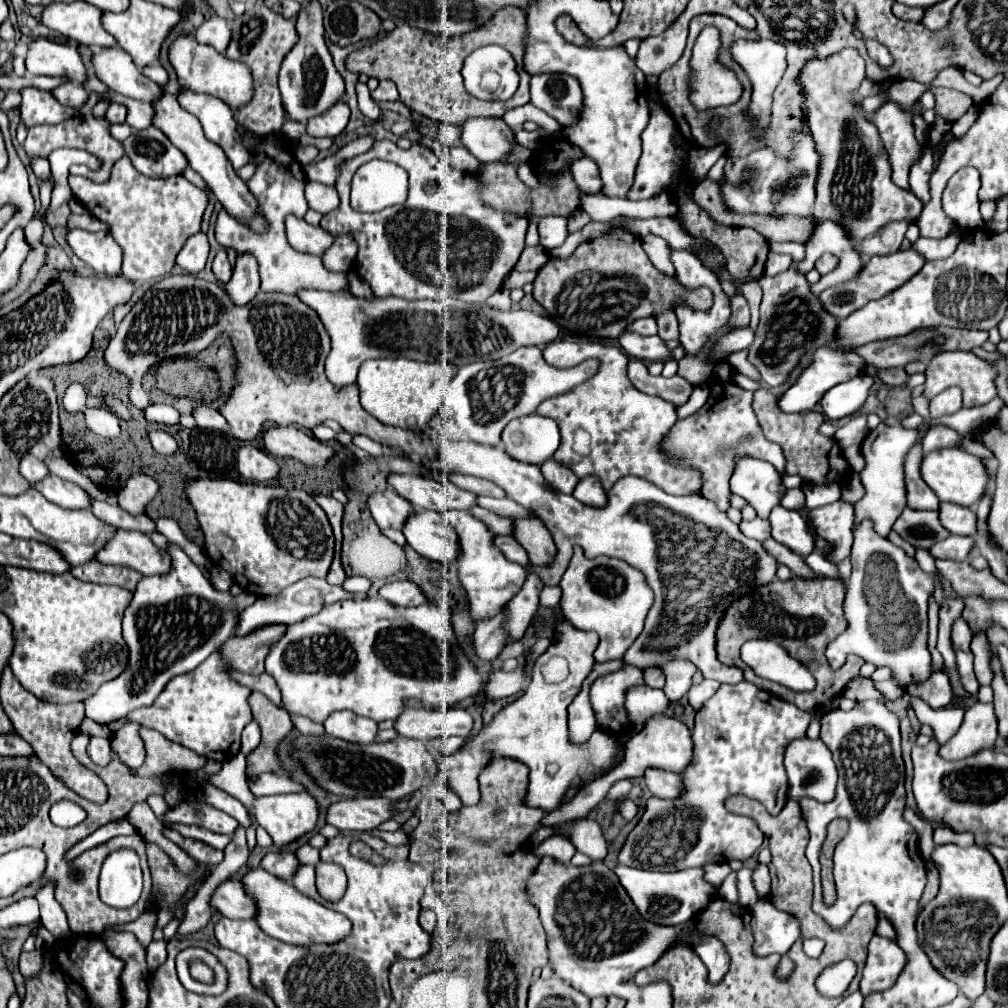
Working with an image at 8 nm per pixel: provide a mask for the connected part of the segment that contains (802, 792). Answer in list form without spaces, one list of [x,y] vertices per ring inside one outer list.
[[[794,740],[788,744],[784,754],[784,766],[790,780],[790,798],[802,800],[802,798],[814,798],[818,802],[830,802],[836,796],[836,782],[838,782],[838,770],[832,760],[832,752],[826,748],[822,740]]]

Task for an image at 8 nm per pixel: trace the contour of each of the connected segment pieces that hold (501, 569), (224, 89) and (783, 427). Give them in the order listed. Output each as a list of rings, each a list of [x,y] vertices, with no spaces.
[[[448,510],[444,514],[444,520],[460,536],[462,554],[458,558],[458,576],[460,576],[462,586],[466,588],[472,618],[474,618],[474,622],[478,622],[480,618],[490,618],[496,612],[500,612],[502,604],[506,604],[508,600],[512,600],[518,594],[518,590],[522,588],[522,584],[526,580],[526,568],[522,568],[516,562],[506,560],[502,556],[502,552],[498,548],[494,548],[494,544],[492,544],[494,534],[488,530],[488,526],[484,522],[474,518],[470,512]]]
[[[184,36],[172,42],[168,56],[172,66],[176,68],[178,82],[182,86],[194,92],[208,92],[212,96],[218,96],[220,100],[230,104],[232,110],[246,104],[252,98],[252,78],[248,66],[242,62],[232,62],[224,54],[218,54],[214,48],[198,44],[194,36]]]
[[[760,390],[754,394],[754,412],[758,416],[758,424],[764,432],[764,436],[770,442],[776,442],[782,446],[784,456],[788,460],[786,474],[798,474],[808,478],[812,484],[830,484],[830,482],[842,482],[842,476],[848,476],[848,462],[842,456],[840,446],[834,438],[826,438],[818,432],[820,424],[824,422],[824,416],[820,412],[802,412],[802,414],[786,414],[778,408],[774,402],[772,392]]]

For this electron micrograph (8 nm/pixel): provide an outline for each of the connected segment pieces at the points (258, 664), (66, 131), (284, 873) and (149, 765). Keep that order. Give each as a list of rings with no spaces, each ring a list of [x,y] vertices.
[[[270,624],[270,628],[262,628],[254,632],[254,636],[230,638],[226,644],[220,646],[220,652],[234,670],[246,674],[260,674],[265,672],[266,654],[276,644],[276,640],[286,632],[286,628],[288,626],[282,624]]]
[[[84,114],[84,116],[76,116],[76,118],[70,118],[62,124],[42,124],[42,126],[32,126],[28,130],[28,138],[24,142],[24,150],[30,158],[48,158],[48,154],[56,148],[80,148],[80,150],[88,150],[92,154],[96,154],[104,166],[100,168],[100,172],[92,172],[90,168],[86,168],[84,165],[73,165],[70,168],[71,175],[86,176],[88,180],[92,182],[106,182],[110,178],[110,170],[114,166],[116,160],[122,158],[122,142],[112,138],[110,134],[110,122],[102,116],[102,118],[96,118],[92,114]]]
[[[284,850],[268,852],[262,858],[262,868],[266,872],[270,872],[272,876],[276,876],[280,880],[286,880],[286,882],[292,882],[294,872],[298,870],[298,864],[300,864],[300,860],[296,858],[296,854],[294,852],[284,852]]]
[[[142,726],[140,737],[145,748],[148,748],[148,760],[140,768],[134,769],[134,774],[137,776],[148,777],[164,772],[190,772],[198,770],[206,762],[190,748],[182,748],[180,744],[166,740],[160,732],[154,732],[153,728]]]

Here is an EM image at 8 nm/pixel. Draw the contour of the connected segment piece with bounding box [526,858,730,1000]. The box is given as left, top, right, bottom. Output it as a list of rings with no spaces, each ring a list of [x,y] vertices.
[[[546,858],[528,878],[526,894],[538,908],[540,922],[548,934],[550,966],[554,974],[590,998],[632,998],[636,994],[636,972],[658,962],[658,956],[678,942],[686,942],[694,948],[710,972],[710,982],[720,982],[728,972],[730,956],[716,936],[686,932],[696,920],[688,920],[680,926],[662,926],[644,920],[618,882],[618,876],[606,864],[576,868],[550,864],[550,858]]]

